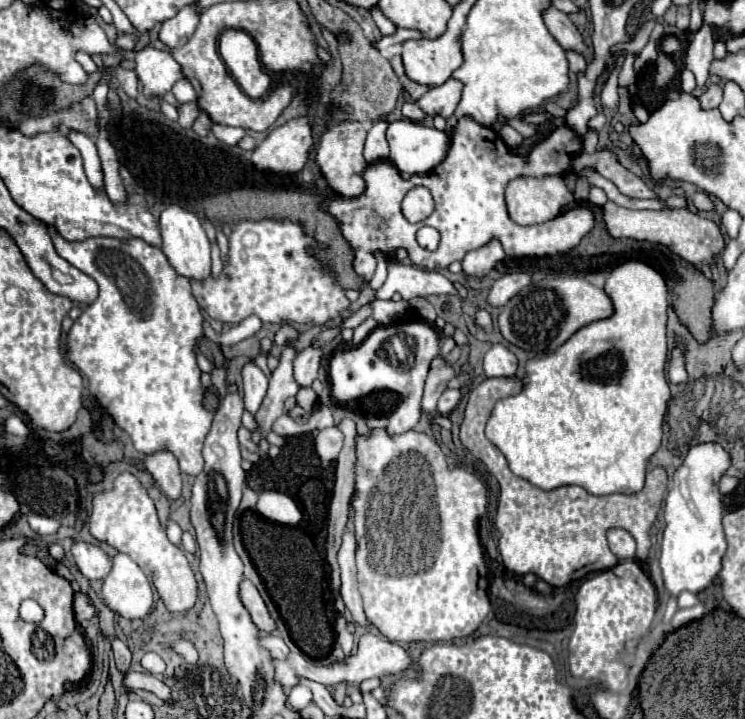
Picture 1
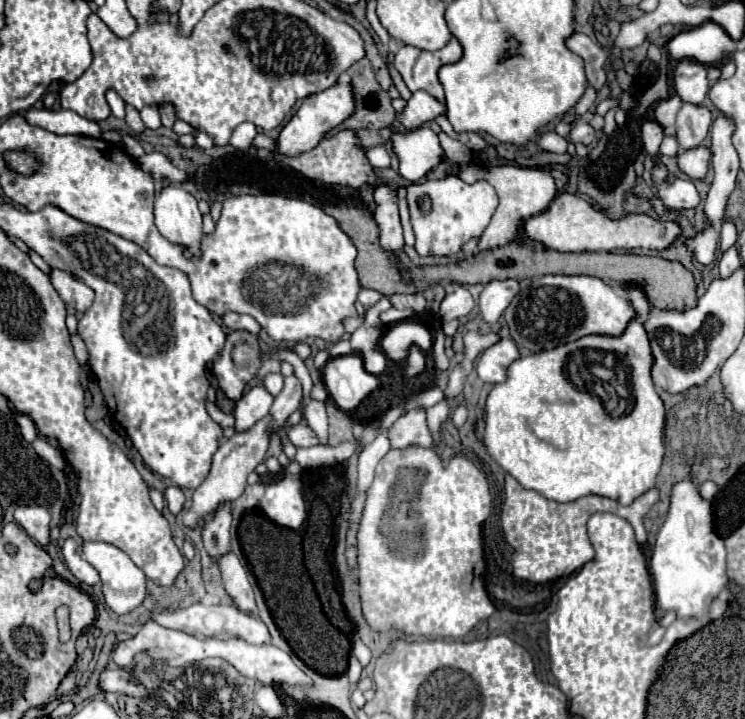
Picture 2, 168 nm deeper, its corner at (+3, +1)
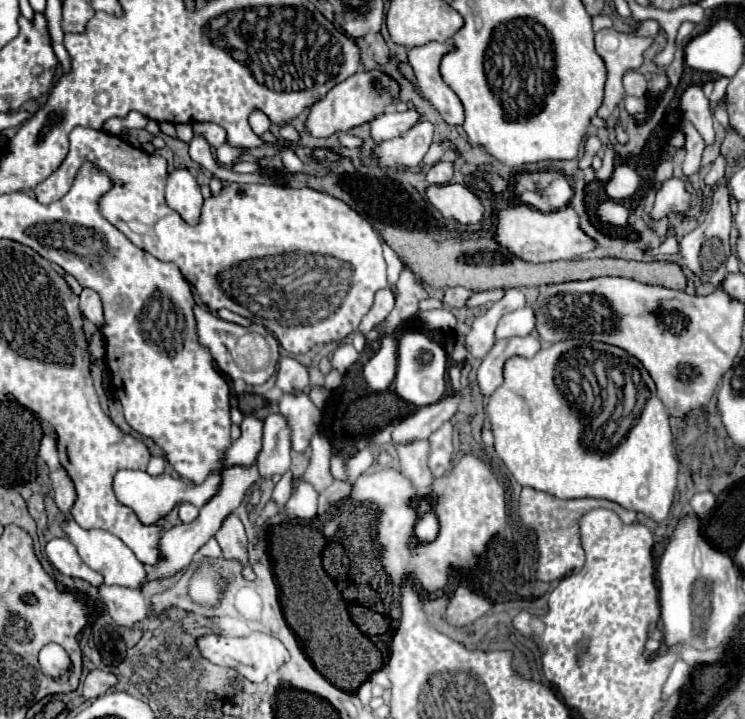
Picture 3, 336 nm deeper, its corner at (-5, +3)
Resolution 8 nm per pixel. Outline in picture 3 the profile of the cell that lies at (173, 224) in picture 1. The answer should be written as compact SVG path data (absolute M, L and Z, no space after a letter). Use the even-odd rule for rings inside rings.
M175 169L167 179L165 201L171 209L187 221L187 225L197 225L203 209L203 195L195 177L187 169Z

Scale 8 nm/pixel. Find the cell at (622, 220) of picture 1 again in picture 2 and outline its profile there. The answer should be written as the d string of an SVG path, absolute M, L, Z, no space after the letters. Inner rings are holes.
M559 193L547 211L523 221L523 233L527 239L541 243L545 249L563 253L585 253L585 251L615 251L624 249L667 249L679 235L681 229L673 221L653 219L649 215L631 213L619 221L607 219L601 211L595 211L583 197L571 193Z

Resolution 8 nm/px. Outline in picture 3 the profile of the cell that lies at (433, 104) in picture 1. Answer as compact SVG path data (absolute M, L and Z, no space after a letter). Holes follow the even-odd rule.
M413 107L407 109L403 113L399 111L385 111L383 115L379 115L377 119L371 121L371 135L375 141L387 141L393 137L399 137L403 133L407 133L407 129L411 129L411 125L415 125L415 121L419 121L421 113Z

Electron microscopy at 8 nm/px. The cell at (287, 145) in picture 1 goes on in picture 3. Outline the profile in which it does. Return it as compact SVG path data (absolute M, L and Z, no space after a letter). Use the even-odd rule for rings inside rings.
M379 69L371 73L357 71L349 79L335 85L323 99L319 99L309 109L305 127L313 137L331 137L333 133L349 131L351 127L373 121L377 115L381 115L385 107L391 103L391 97L395 97L397 93L399 93L399 85L393 79L389 79L385 73L381 73Z

